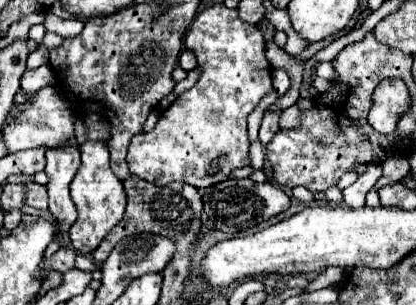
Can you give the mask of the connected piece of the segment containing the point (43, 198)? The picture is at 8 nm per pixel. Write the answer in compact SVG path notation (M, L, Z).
M27 183L27 205L35 209L47 209L47 189L37 183Z

